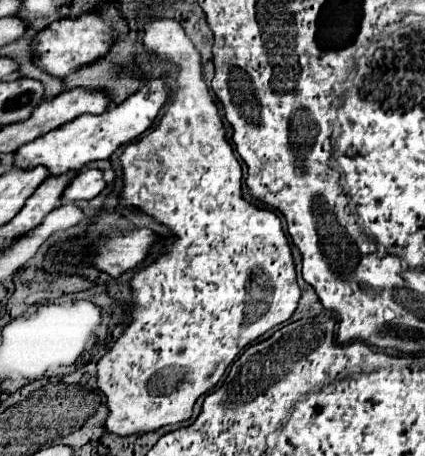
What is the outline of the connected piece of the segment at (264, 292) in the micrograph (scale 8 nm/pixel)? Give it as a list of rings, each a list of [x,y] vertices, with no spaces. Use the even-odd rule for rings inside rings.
[[[174,19],[148,21],[144,25],[142,45],[154,53],[156,59],[170,61],[178,67],[178,85],[172,105],[152,129],[152,135],[144,135],[138,143],[130,143],[120,155],[120,177],[124,187],[118,203],[144,211],[164,225],[170,237],[162,241],[158,259],[130,279],[132,321],[96,365],[96,385],[106,395],[108,407],[104,431],[116,437],[142,435],[158,431],[164,425],[188,421],[196,399],[220,381],[234,357],[266,331],[288,321],[300,299],[296,267],[280,219],[266,207],[254,205],[242,197],[242,167],[226,139],[218,107],[204,83],[200,53],[186,37],[182,25]],[[148,177],[154,179],[154,191],[164,197],[158,203],[140,201],[138,193]]]

